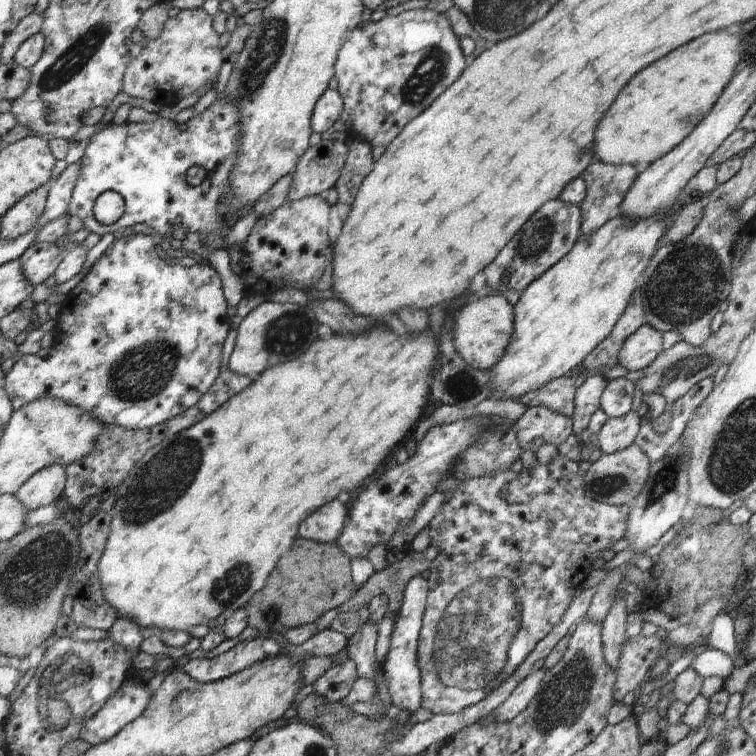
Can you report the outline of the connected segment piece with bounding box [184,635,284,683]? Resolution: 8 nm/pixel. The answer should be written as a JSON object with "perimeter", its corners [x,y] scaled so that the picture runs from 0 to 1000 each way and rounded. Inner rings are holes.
{"perimeter":[[[344,840],[333,847],[317,848],[286,869],[246,873],[243,886],[259,902],[282,903],[302,897],[323,884],[331,884],[339,876],[362,870],[374,861],[365,847]]]}

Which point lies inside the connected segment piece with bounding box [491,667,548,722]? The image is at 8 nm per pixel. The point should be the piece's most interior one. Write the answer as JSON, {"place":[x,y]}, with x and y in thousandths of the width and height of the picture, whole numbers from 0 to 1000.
{"place":[684,927]}

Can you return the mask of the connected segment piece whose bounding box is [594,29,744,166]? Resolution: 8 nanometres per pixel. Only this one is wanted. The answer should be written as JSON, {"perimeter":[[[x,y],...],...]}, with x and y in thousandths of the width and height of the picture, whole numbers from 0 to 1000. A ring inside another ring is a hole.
{"perimeter":[[[960,38],[955,40],[955,42],[939,42],[939,45],[931,45],[931,48],[926,48],[923,53],[915,53],[915,56],[910,56],[906,60],[897,62],[894,66],[885,69],[878,77],[869,79],[865,85],[858,85],[857,90],[852,90],[849,95],[844,95],[844,98],[841,98],[841,101],[823,116],[823,122],[817,124],[817,130],[812,132],[812,138],[807,140],[807,146],[796,153],[794,164],[788,167],[788,175],[786,175],[786,210],[806,218],[841,218],[845,214],[849,214],[849,217],[860,217],[873,208],[877,208],[880,204],[884,204],[884,201],[890,196],[894,196],[894,192],[899,190],[921,169],[922,164],[926,164],[926,160],[933,153],[937,153],[937,149],[942,146],[942,140],[947,138],[955,120],[972,99],[974,89],[979,82],[979,77],[981,77],[981,69],[984,69],[984,56],[979,53],[976,48],[964,45]]]}

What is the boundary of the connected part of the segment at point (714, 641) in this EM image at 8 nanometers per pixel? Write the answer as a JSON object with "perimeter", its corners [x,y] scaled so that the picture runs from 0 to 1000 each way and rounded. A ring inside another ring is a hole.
{"perimeter":[[[968,808],[954,810],[942,825],[939,835],[938,853],[942,858],[950,858],[959,862],[970,877],[978,882],[984,878],[979,857],[974,857],[974,845],[971,835],[971,815]]]}

